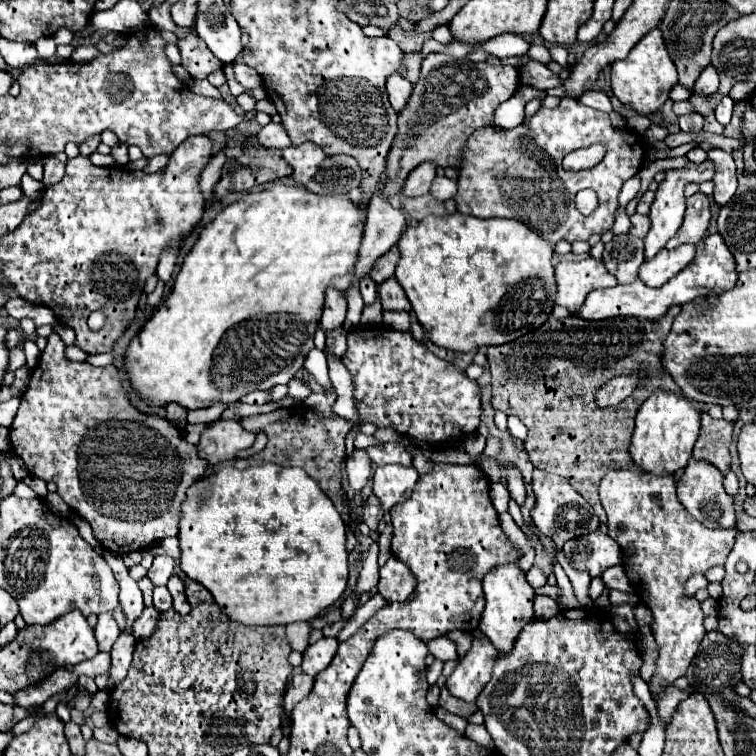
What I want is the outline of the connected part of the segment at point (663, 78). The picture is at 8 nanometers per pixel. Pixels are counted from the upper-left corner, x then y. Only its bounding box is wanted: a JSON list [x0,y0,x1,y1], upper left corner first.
[612,27,678,117]

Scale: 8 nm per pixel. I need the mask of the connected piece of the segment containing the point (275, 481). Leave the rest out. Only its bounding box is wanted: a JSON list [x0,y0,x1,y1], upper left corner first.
[178,463,348,625]

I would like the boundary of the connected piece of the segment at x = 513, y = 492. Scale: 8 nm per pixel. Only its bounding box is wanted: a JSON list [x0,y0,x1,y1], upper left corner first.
[506,467,526,505]

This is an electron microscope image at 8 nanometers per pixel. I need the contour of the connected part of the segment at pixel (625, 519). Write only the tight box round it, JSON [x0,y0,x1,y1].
[600,471,736,697]

